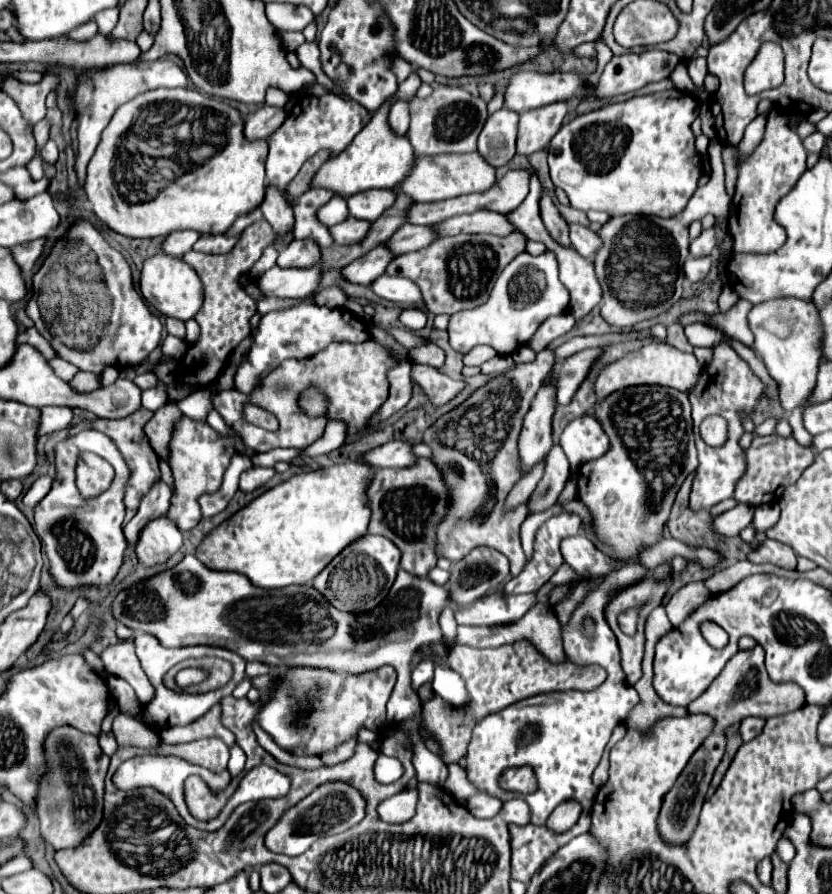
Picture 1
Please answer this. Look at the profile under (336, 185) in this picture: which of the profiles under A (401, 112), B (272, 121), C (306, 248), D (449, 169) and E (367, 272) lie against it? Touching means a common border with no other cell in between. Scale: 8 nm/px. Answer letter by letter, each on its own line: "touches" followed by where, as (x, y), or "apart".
A: touches (389, 122)
B: apart
C: apart
D: touches (409, 174)
E: apart

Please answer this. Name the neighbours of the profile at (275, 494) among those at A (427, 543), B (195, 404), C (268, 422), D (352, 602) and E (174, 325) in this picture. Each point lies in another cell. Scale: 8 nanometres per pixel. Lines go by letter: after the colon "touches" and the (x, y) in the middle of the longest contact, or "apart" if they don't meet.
A: touches (368, 502)
B: apart
C: apart
D: touches (337, 554)
E: apart

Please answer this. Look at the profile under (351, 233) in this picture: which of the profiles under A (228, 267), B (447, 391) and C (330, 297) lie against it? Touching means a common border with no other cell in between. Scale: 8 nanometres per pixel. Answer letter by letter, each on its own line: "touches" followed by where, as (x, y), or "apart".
A: apart
B: apart
C: apart

